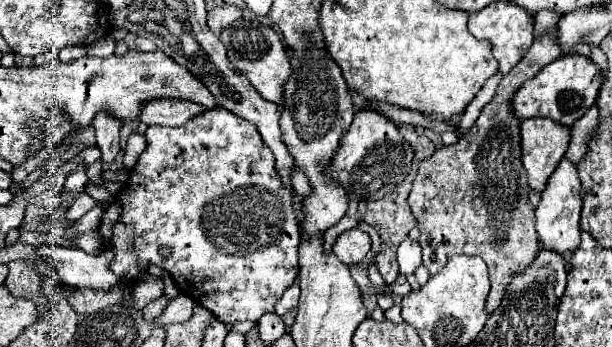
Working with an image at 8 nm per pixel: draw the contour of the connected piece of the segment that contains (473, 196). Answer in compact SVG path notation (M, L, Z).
M556 28L534 42L518 66L502 78L490 106L484 106L480 114L482 124L476 122L456 144L438 148L420 164L408 196L420 230L422 264L430 274L440 272L454 254L480 256L488 264L492 282L486 298L488 314L500 306L510 276L528 268L538 250L534 208L528 202L530 186L520 162L520 120L510 114L510 100L526 80L534 78L546 64L560 56L554 36Z

